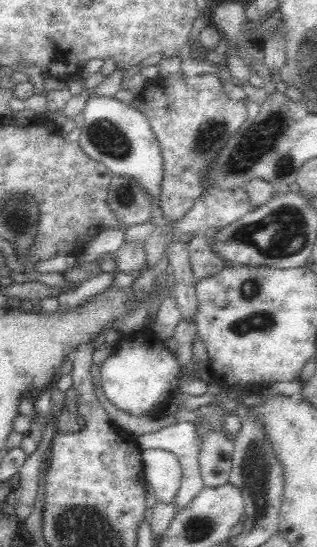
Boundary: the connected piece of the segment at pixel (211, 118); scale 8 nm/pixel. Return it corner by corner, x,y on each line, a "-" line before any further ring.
179,72
167,78
158,76
146,82
138,99
139,112
150,123
162,153
163,176
158,209
166,222
177,221
186,216
200,195
206,193
206,189
200,187
200,172
247,120
247,106
243,101
228,98
215,73
183,77

